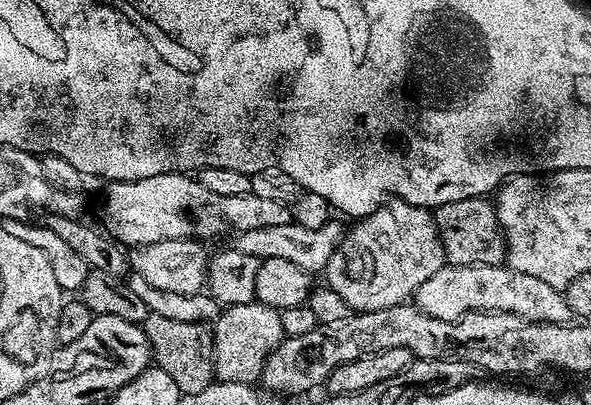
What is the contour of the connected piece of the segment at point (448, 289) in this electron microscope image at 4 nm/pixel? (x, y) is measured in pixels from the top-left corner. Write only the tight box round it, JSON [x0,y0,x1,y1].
[413,264,573,326]

